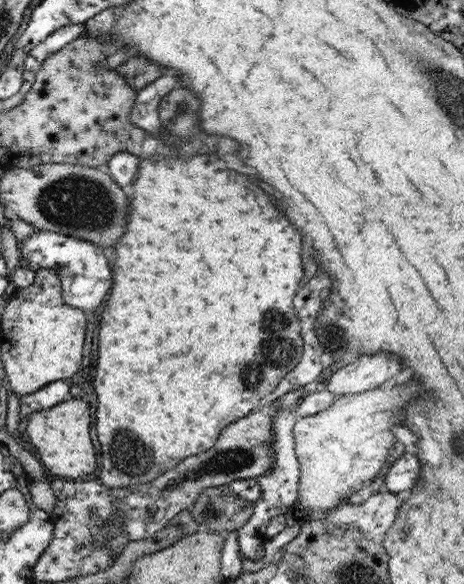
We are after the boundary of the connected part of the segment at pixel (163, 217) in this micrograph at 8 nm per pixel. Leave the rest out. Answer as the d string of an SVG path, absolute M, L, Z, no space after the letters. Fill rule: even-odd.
M194 156L190 160L160 160L160 162L150 162L146 159L139 164L140 170L138 170L138 178L134 180L132 188L134 188L134 194L130 196L130 216L128 216L128 226L126 226L126 236L122 236L122 242L118 242L116 246L116 262L114 262L114 288L110 290L110 298L106 300L106 306L104 308L104 314L102 314L102 320L100 320L100 350L98 350L98 362L96 362L96 382L94 382L94 388L96 388L96 394L98 394L98 410L96 410L96 432L101 444L102 451L102 466L100 466L101 475L99 481L106 485L108 488L126 488L128 486L134 486L138 484L144 484L150 482L155 478L158 478L162 473L174 468L179 462L182 462L189 456L195 456L199 452L204 452L209 448L212 448L216 444L217 438L221 435L221 432L233 422L236 422L239 418L246 416L248 413L252 413L254 408L264 400L266 394L270 394L275 388L278 382L282 380L291 372L302 357L303 336L300 328L300 320L298 316L294 314L292 310L292 300L300 288L300 282L304 278L304 268L302 268L302 236L300 232L296 232L296 228L286 220L286 216L276 208L274 200L266 196L266 192L254 184L254 190L252 188L246 188L240 180L238 180L238 174L234 170L228 170L224 162L212 162L210 156Z

